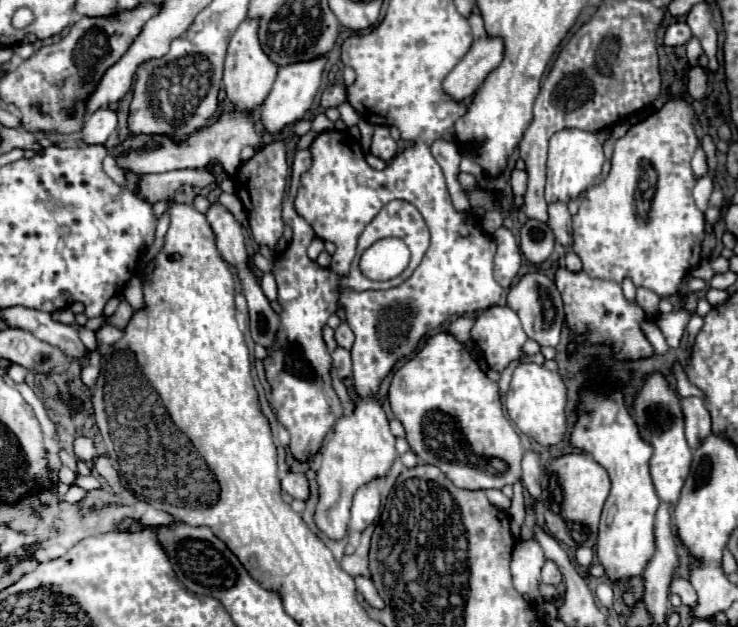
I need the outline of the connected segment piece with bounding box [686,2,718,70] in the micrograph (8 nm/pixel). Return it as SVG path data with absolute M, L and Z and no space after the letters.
M704 2L692 6L692 10L686 16L686 24L690 26L692 34L702 42L704 54L710 58L708 68L716 70L718 68L718 60L716 60L716 30L712 26L712 12L708 10L708 6Z

